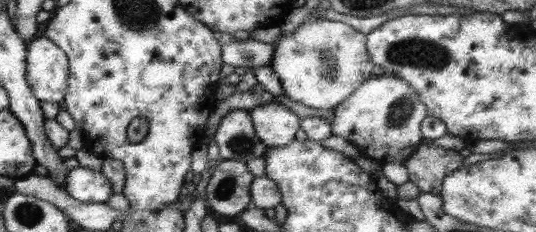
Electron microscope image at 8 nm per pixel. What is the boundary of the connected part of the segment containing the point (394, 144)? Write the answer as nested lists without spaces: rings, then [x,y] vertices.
[[[371,76],[348,98],[331,108],[331,135],[348,140],[360,154],[381,164],[400,164],[422,144],[420,123],[426,118],[418,95],[397,76]]]

